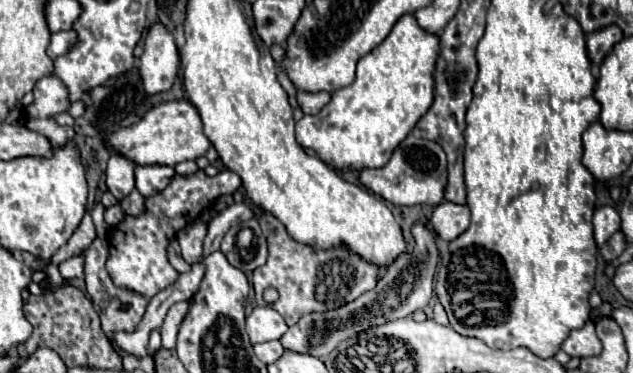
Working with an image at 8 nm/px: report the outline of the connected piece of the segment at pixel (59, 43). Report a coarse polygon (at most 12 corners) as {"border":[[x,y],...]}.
{"border":[[73,30],[51,34],[49,58],[65,54],[75,42]]}

